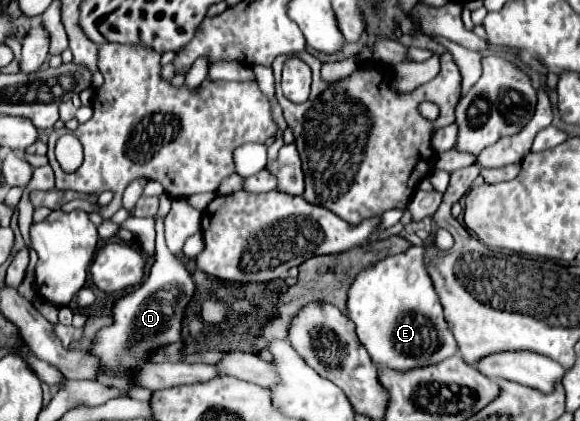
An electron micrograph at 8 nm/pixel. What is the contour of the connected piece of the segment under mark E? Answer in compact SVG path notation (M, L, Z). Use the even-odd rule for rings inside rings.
M418 246L388 256L386 260L378 260L358 272L350 284L346 308L348 318L356 324L358 340L378 366L406 372L416 366L438 364L458 352L458 346L446 328L438 294L430 284L422 248Z

